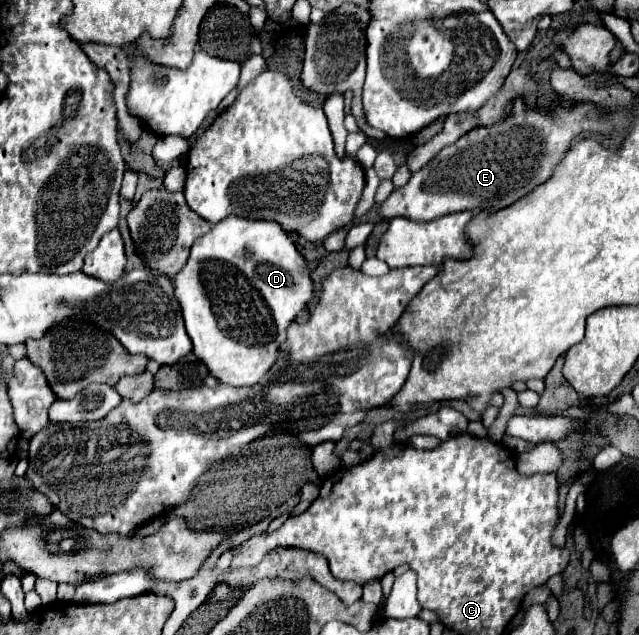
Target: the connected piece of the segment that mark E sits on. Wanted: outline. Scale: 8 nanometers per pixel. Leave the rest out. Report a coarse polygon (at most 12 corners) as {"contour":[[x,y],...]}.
{"contour":[[592,104],[508,120],[440,150],[380,204],[428,222],[498,210],[550,178]]}

